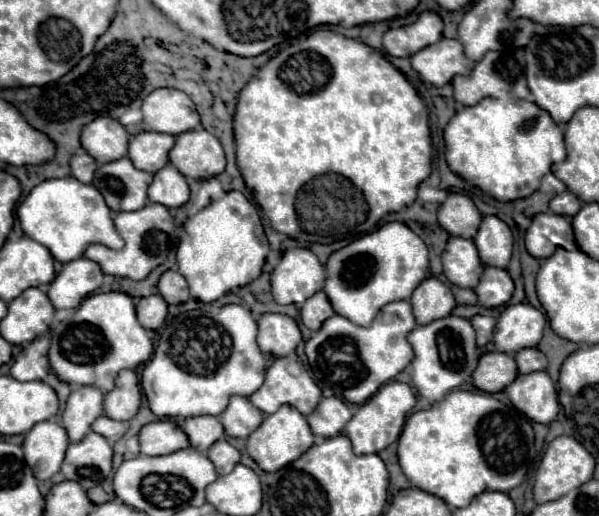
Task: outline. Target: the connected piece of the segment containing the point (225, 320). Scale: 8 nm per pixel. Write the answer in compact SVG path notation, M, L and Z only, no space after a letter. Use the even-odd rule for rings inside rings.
M202 305L202 309L182 311L176 317L168 319L168 323L160 333L158 347L155 347L152 359L146 363L140 381L150 411L160 419L220 415L226 409L228 399L232 395L250 397L254 391L258 391L264 381L266 363L256 343L256 331L258 331L256 321L252 319L250 309L244 305L224 305L224 307Z

